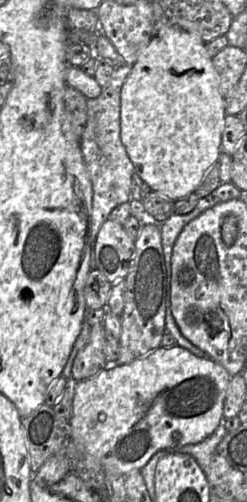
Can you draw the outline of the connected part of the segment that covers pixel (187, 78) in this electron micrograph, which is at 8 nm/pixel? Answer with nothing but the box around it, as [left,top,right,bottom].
[120,27,226,201]

